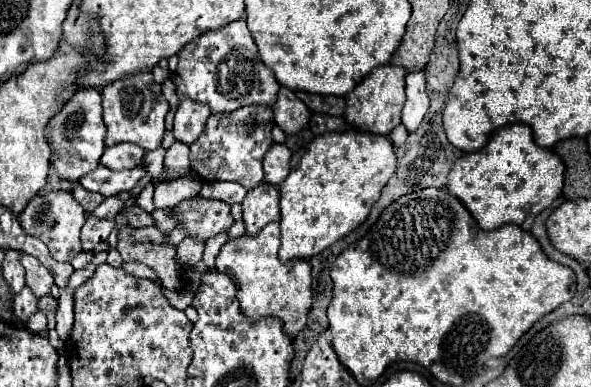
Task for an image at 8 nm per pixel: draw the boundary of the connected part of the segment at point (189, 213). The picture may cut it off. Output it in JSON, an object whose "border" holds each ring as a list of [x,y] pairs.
{"border":[[[192,197],[174,207],[174,217],[182,223],[188,235],[196,235],[198,239],[210,239],[222,231],[228,231],[234,223],[230,215],[230,205]]]}

